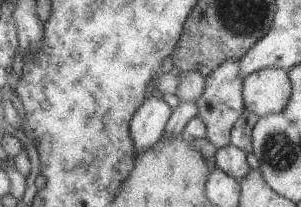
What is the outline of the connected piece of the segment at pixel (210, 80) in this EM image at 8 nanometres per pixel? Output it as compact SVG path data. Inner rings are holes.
M226 60L220 67L204 77L205 88L202 95L195 101L197 116L205 127L206 137L216 149L231 145L230 130L244 108L243 95L241 94L243 82L238 75L237 61Z

